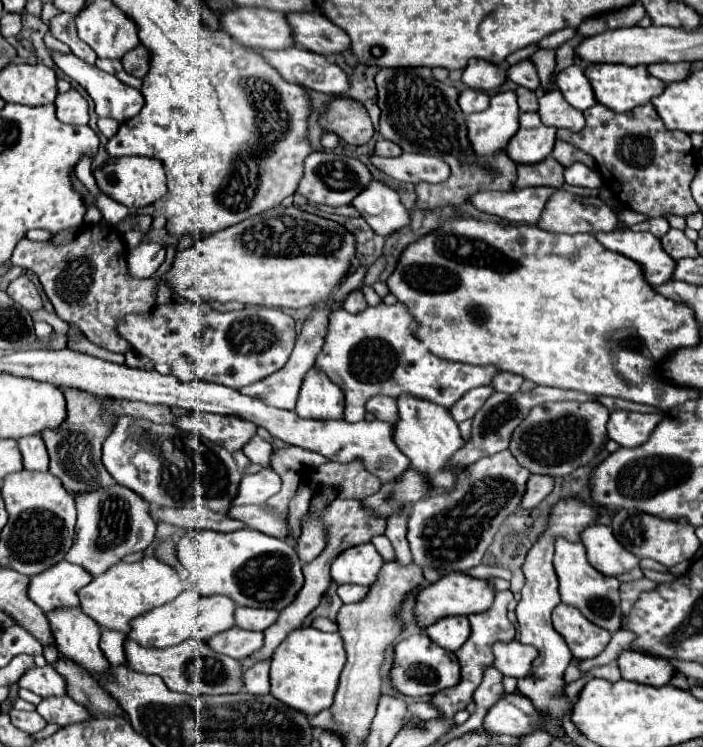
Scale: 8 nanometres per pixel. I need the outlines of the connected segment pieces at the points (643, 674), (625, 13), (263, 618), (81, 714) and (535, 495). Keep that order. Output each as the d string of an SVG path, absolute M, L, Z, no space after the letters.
M624 651L618 657L618 667L624 679L652 687L668 685L676 675L676 667L666 659L652 657L646 653L634 653L634 651Z
M636 1L630 7L624 7L616 13L604 13L600 17L594 17L592 21L584 21L580 27L576 27L578 35L590 37L590 35L600 35L604 31L610 29L622 29L622 27L634 27L642 21L642 17L646 15L644 7L640 5L640 1Z
M238 607L234 611L236 625L240 629L250 629L250 631L264 631L268 629L276 619L278 613L272 609L248 609L248 607Z
M48 697L42 699L42 703L36 707L36 711L48 721L48 723L58 723L58 725L70 725L70 723L80 723L88 717L88 711L72 701L70 697Z
M530 475L522 507L536 507L554 489L554 477L550 475Z

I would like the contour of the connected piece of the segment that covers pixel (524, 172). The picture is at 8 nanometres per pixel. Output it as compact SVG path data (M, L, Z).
M546 157L540 163L534 165L518 165L518 181L516 181L516 189L524 189L524 187L554 187L560 189L564 185L564 167L554 161L554 157Z

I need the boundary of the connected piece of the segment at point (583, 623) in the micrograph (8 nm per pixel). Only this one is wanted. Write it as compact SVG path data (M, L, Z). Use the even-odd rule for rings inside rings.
M560 603L552 611L552 625L564 637L574 659L592 659L610 643L610 631L588 621L576 607Z

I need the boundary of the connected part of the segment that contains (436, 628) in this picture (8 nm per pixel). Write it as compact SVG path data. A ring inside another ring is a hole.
M444 617L426 629L426 635L446 651L458 651L462 643L470 637L470 623L468 617Z

